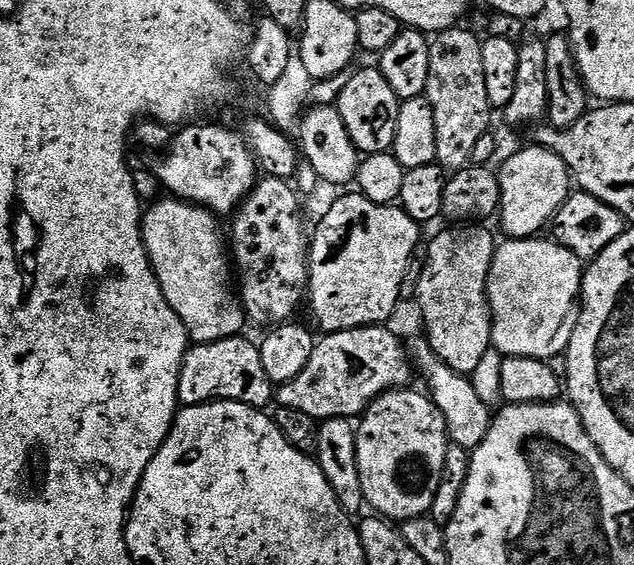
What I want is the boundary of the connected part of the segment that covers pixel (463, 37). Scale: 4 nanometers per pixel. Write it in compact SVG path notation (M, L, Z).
M463 27L447 28L431 40L429 77L424 92L433 107L434 126L437 128L436 161L451 172L470 163L473 147L477 146L479 138L488 133L493 115L486 93L482 41Z

